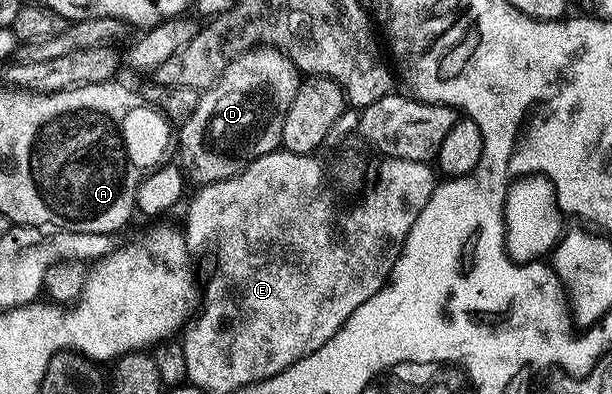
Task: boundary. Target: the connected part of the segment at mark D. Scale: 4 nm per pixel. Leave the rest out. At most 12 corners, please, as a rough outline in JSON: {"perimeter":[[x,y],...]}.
{"perimeter":[[255,48],[181,123],[199,187],[279,149],[300,72]]}

